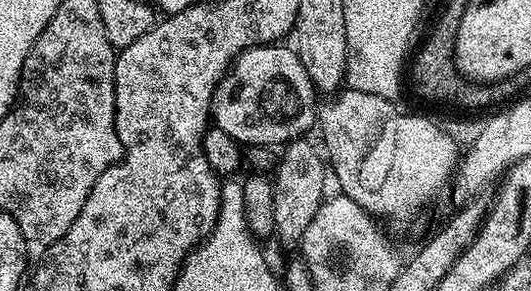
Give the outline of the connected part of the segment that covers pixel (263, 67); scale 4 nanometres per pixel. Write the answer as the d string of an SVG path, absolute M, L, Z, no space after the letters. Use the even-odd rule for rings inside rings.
M265 44L252 46L240 53L229 66L223 80L216 85L212 97L211 121L218 129L226 132L241 147L266 146L280 148L294 139L303 139L307 130L318 122L318 91L306 76L302 60L288 44Z

